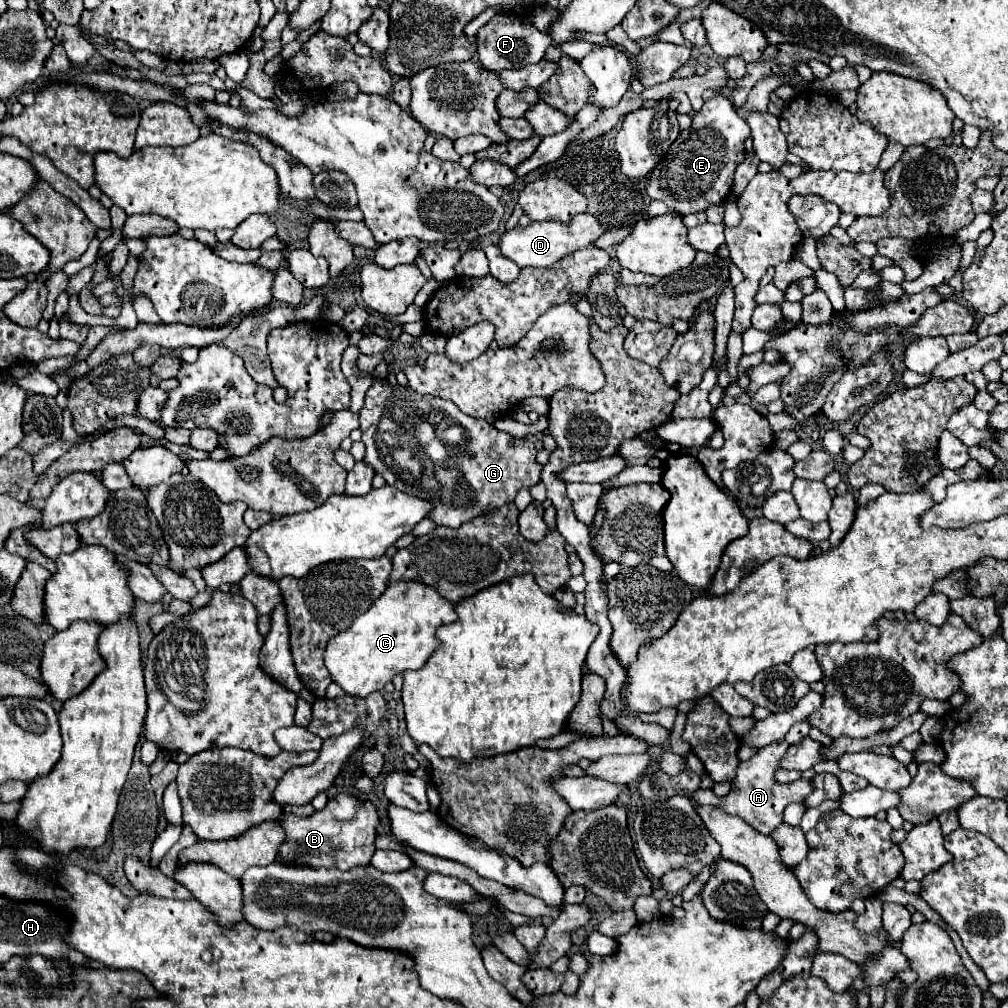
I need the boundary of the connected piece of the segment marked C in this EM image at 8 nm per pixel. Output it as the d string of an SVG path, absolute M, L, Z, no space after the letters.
M415 581L389 583L381 599L359 615L353 627L331 637L325 649L325 665L333 681L339 683L347 695L367 697L373 691L381 691L397 673L421 669L439 647L435 631L453 621L457 621L455 605L443 599L435 587Z

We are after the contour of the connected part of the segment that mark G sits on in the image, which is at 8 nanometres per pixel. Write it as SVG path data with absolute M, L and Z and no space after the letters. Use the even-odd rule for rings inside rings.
M409 391L409 395L365 395L359 417L367 447L365 463L373 465L375 473L383 475L389 485L431 501L435 511L429 517L437 525L461 527L479 515L511 503L519 489L541 481L539 473L543 465L535 461L537 449L529 439L517 439L497 431L485 419L461 413L451 401L425 397L415 391ZM395 401L397 407L399 401L405 407L401 409L401 421L399 409L395 413ZM451 425L459 425L467 433L467 441L461 447L443 441L443 431Z

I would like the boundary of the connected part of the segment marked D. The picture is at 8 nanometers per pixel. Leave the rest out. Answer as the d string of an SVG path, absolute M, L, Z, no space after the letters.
M581 213L569 225L557 221L539 221L539 223L533 221L527 227L515 227L511 231L505 231L505 235L499 239L499 247L503 255L513 259L519 267L551 267L553 263L561 261L565 255L571 255L579 249L591 249L593 243L605 231L607 229L597 221L595 215Z

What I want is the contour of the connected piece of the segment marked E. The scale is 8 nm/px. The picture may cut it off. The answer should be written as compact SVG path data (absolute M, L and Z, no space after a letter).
M717 93L709 99L701 111L693 115L693 125L687 131L681 131L679 141L671 145L671 151L663 157L659 171L651 175L647 183L647 193L651 199L661 199L671 211L681 215L697 213L707 209L711 203L719 203L727 197L733 185L733 173L737 165L745 159L745 139L751 137L751 127L737 113L731 99Z

